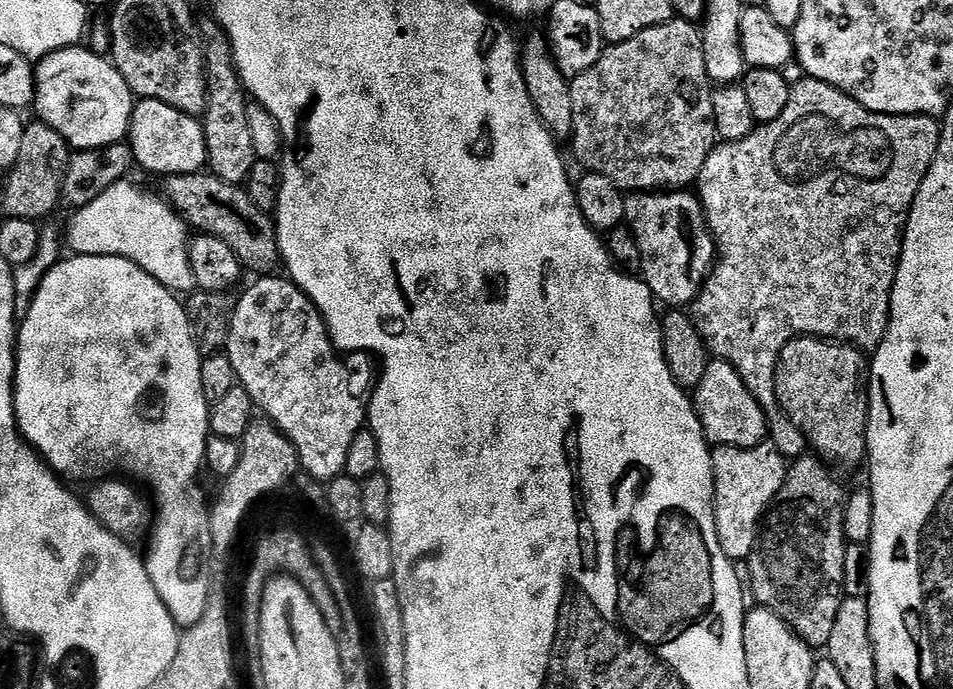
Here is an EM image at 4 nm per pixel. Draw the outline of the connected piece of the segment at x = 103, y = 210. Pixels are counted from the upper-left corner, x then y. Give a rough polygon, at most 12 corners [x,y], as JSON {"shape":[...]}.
{"shape":[[129,182],[71,213],[77,256],[121,256],[191,293],[189,229]]}

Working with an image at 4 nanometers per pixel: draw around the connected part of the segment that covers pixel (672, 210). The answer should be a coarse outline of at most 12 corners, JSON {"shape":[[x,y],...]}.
{"shape":[[691,191],[637,192],[624,219],[639,275],[688,306],[718,259]]}

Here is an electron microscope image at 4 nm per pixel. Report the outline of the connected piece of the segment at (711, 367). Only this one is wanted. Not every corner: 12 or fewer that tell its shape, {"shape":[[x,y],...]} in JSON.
{"shape":[[709,359],[694,403],[709,445],[753,448],[768,419],[738,370]]}

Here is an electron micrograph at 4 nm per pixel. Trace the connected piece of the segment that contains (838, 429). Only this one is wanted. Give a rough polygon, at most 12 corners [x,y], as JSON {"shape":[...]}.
{"shape":[[802,336],[776,363],[782,410],[829,465],[868,451],[865,353]]}

